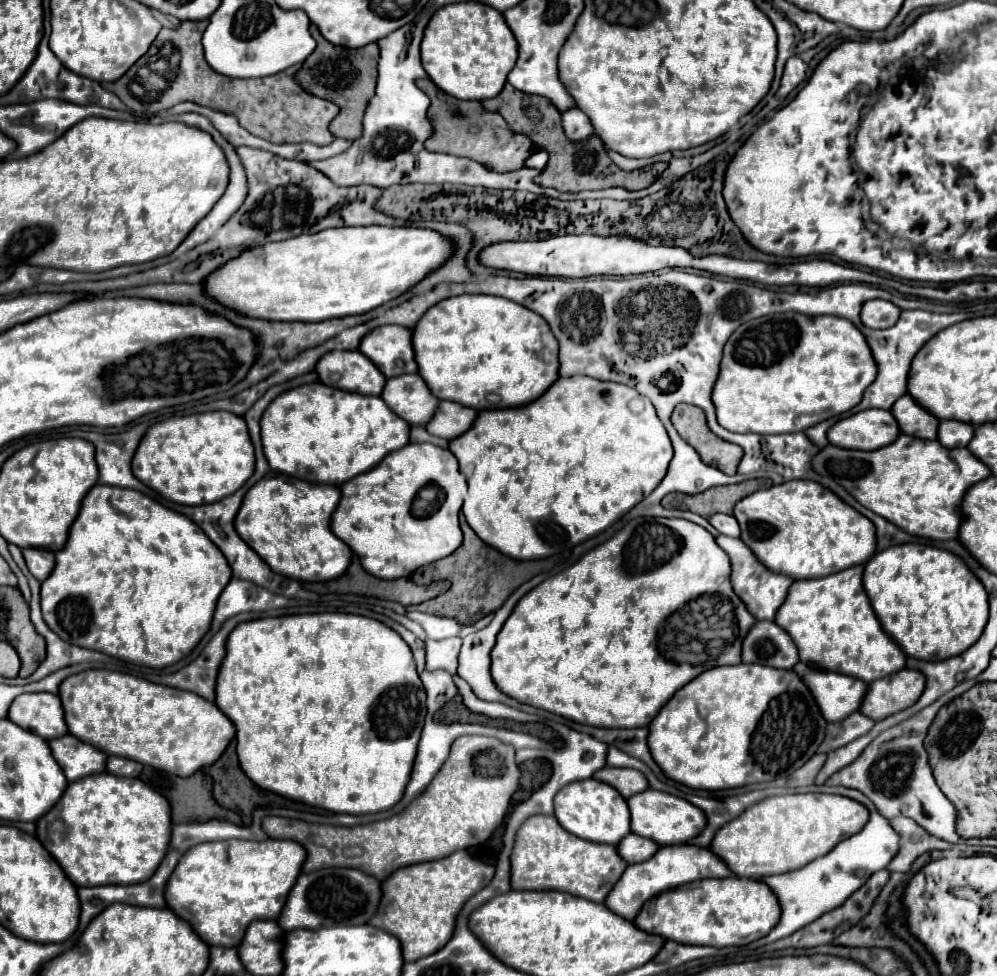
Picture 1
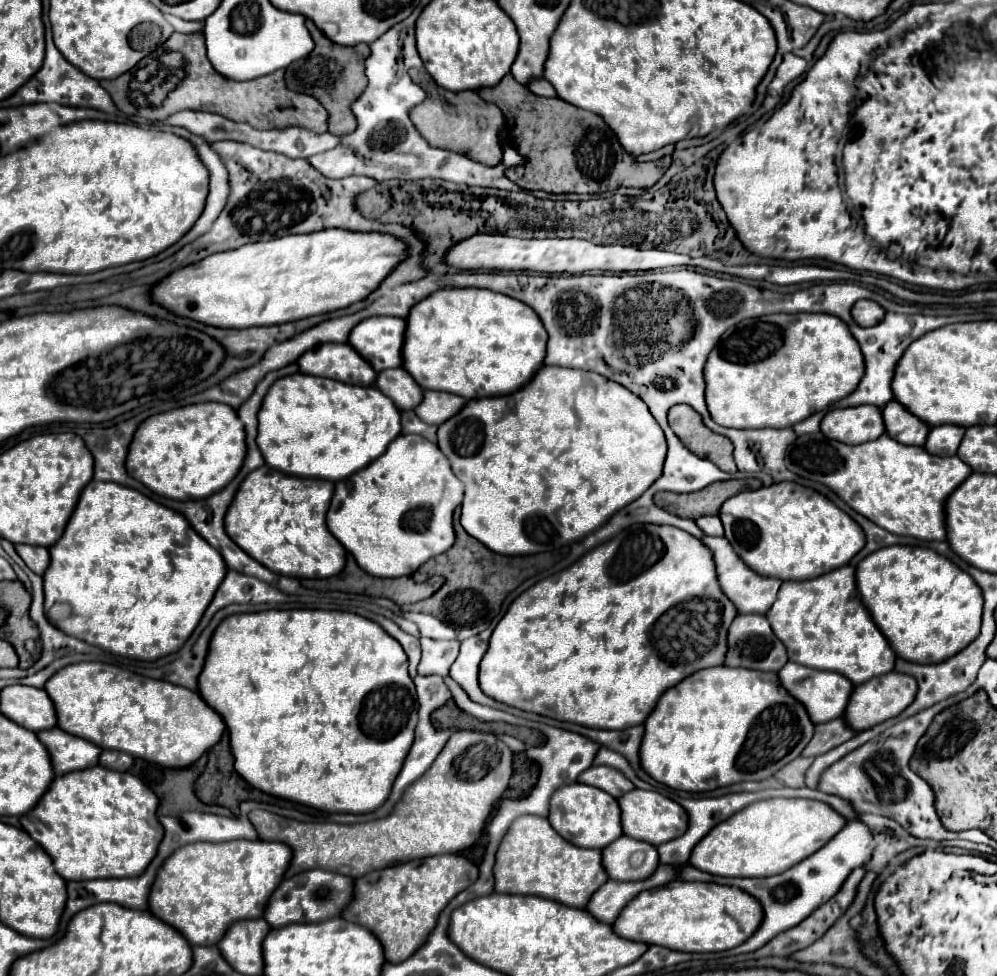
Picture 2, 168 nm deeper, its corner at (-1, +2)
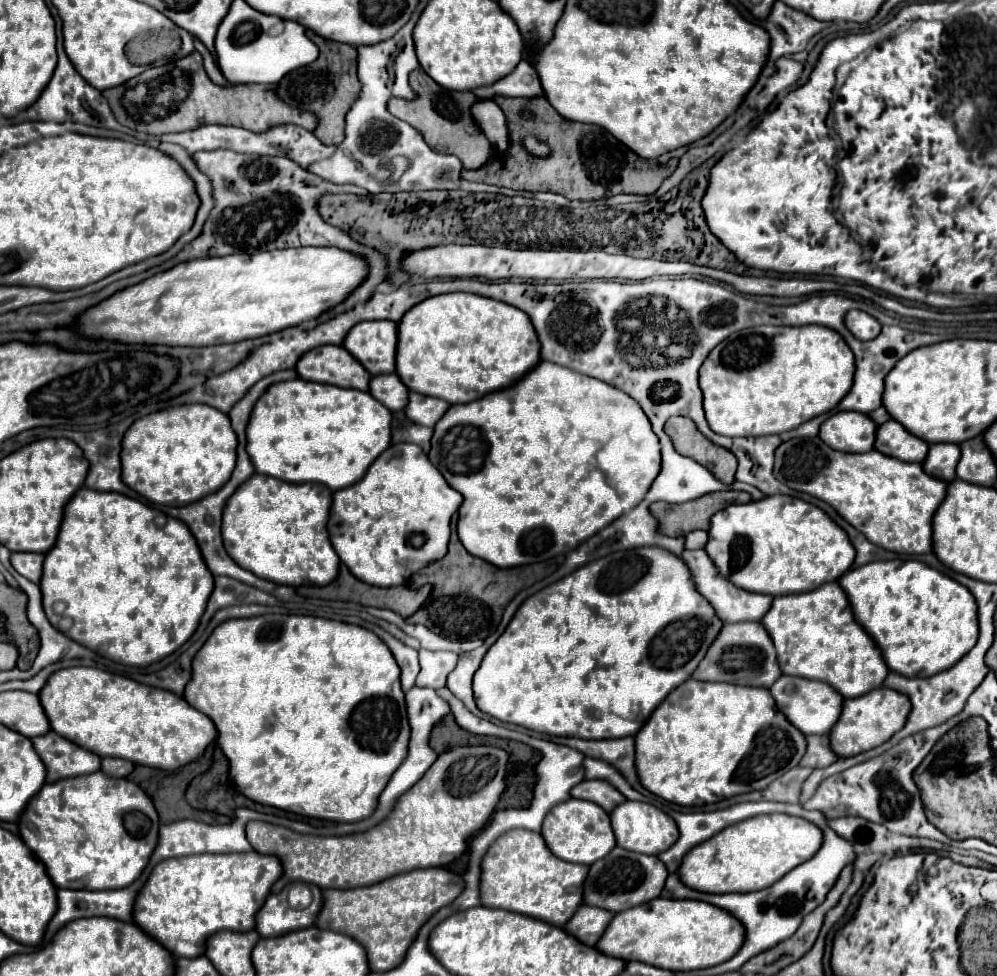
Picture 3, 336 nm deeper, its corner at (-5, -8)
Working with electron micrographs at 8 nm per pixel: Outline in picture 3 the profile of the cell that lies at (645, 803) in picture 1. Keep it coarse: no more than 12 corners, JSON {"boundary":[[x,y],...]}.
{"boundary":[[625,800],[609,816],[617,846],[657,856],[679,838],[659,808]]}

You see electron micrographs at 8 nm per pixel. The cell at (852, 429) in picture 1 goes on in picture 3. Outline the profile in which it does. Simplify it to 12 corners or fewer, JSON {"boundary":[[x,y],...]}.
{"boundary":[[837,412],[819,438],[841,452],[869,452],[875,422]]}

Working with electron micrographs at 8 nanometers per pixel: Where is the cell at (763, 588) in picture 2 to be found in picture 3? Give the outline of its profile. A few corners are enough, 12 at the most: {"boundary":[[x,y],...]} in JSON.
{"boundary":[[703,550],[679,554],[723,622],[761,620],[773,596],[725,580]]}

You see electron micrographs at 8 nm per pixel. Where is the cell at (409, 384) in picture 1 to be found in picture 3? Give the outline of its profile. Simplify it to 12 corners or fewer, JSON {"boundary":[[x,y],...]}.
{"boundary":[[397,374],[373,376],[371,396],[391,412],[407,406]]}

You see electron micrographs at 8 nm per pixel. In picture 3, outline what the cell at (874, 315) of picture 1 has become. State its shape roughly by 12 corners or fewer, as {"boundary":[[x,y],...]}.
{"boundary":[[863,310],[845,316],[847,330],[859,340],[873,340],[881,324]]}

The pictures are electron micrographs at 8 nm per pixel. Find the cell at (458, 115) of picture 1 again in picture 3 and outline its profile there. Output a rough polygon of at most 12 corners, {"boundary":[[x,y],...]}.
{"boundary":[[421,68],[413,100],[387,110],[431,150],[481,168],[489,140],[469,110],[475,94],[445,90]]}

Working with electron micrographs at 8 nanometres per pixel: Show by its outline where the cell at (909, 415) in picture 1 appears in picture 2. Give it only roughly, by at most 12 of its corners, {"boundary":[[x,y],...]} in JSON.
{"boundary":[[897,400],[883,408],[887,434],[925,446],[929,426]]}

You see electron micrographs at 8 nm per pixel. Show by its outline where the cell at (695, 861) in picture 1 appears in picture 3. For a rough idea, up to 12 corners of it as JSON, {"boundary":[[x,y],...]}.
{"boundary":[[583,904],[563,928],[595,946],[613,918]]}

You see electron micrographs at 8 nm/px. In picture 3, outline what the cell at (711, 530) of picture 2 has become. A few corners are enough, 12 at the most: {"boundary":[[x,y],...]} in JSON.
{"boundary":[[689,532],[685,536],[685,548],[695,550],[707,544],[707,532]]}

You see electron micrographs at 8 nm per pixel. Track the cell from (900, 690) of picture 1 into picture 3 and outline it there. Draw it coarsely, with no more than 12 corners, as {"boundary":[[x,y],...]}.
{"boundary":[[891,688],[845,700],[829,732],[849,758],[905,726],[909,698]]}

